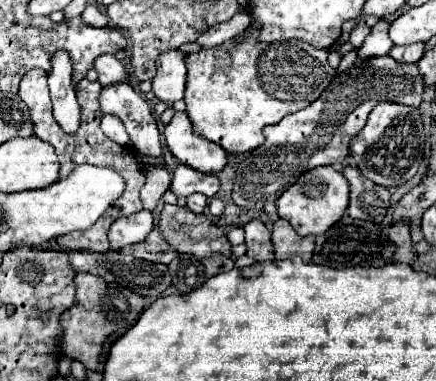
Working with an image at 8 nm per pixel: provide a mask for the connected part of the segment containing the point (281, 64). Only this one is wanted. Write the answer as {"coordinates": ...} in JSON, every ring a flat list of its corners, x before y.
{"coordinates":[[255,33,245,35,245,37,239,37,239,43,235,43,235,41,225,41,225,43,217,45,217,47,213,47,213,49,203,49,203,51,199,51,199,53,191,53,191,55,187,57,187,89,185,89,185,103,187,103,187,109,185,109,185,113,187,113,187,117,189,117,191,125,193,125,193,131,195,131,197,135,201,135,203,139,221,145,227,153,247,153,247,151,257,149,257,147,265,141,263,127,275,125,275,123,279,123,285,115,305,109,305,107,311,105,311,103,323,93,323,89,329,85,329,81,331,81,333,75,335,75,335,69,327,63,327,55,329,55,327,49,317,49,317,47,313,47,313,45,309,45,309,43,305,43,305,41,275,41,273,45,265,45,263,41,259,41,259,37,257,37]]}

